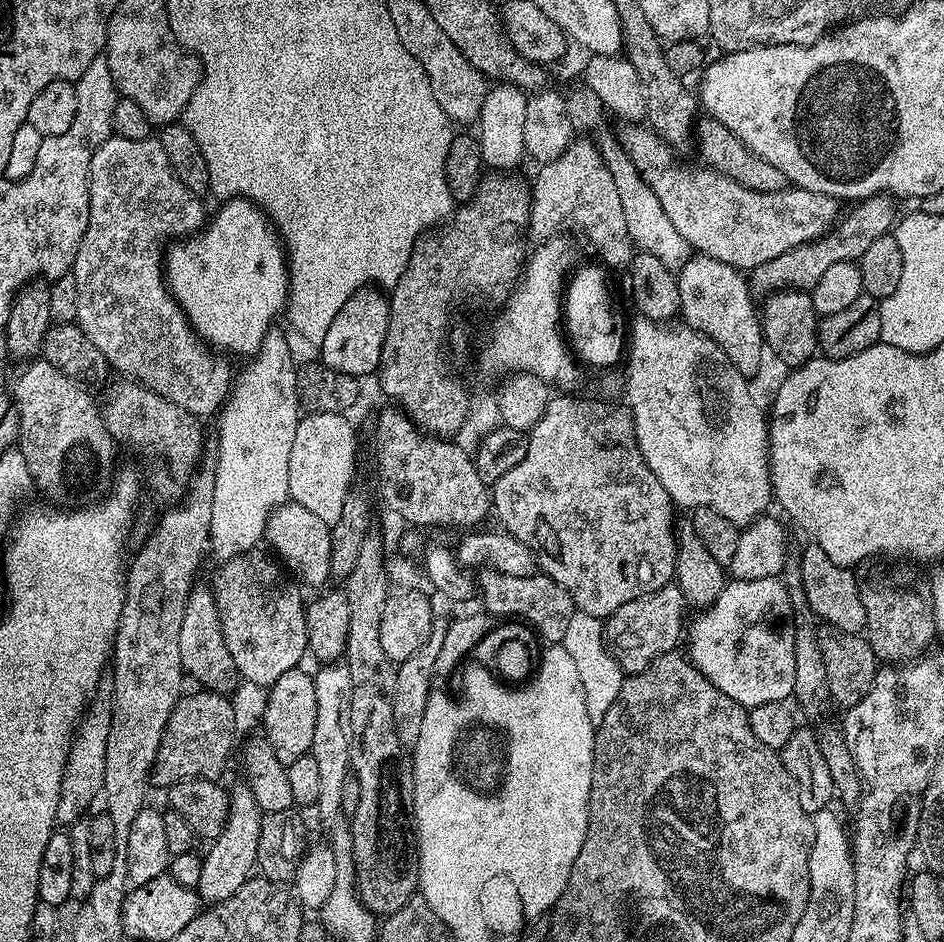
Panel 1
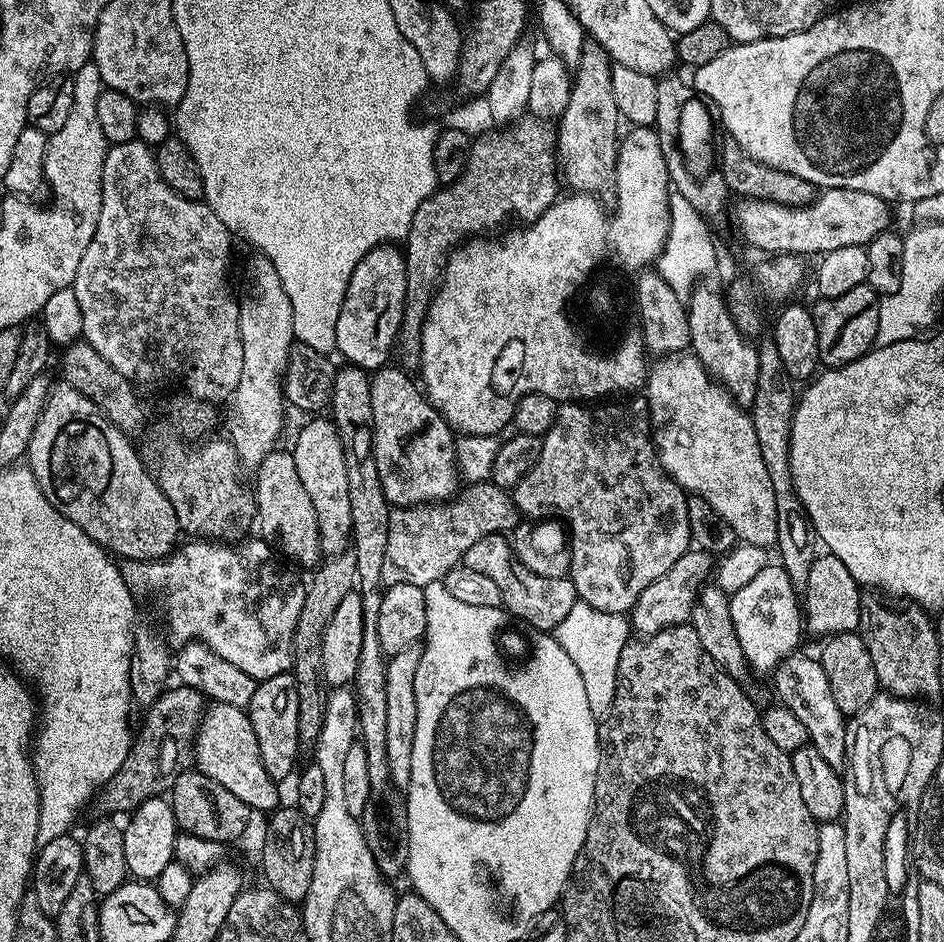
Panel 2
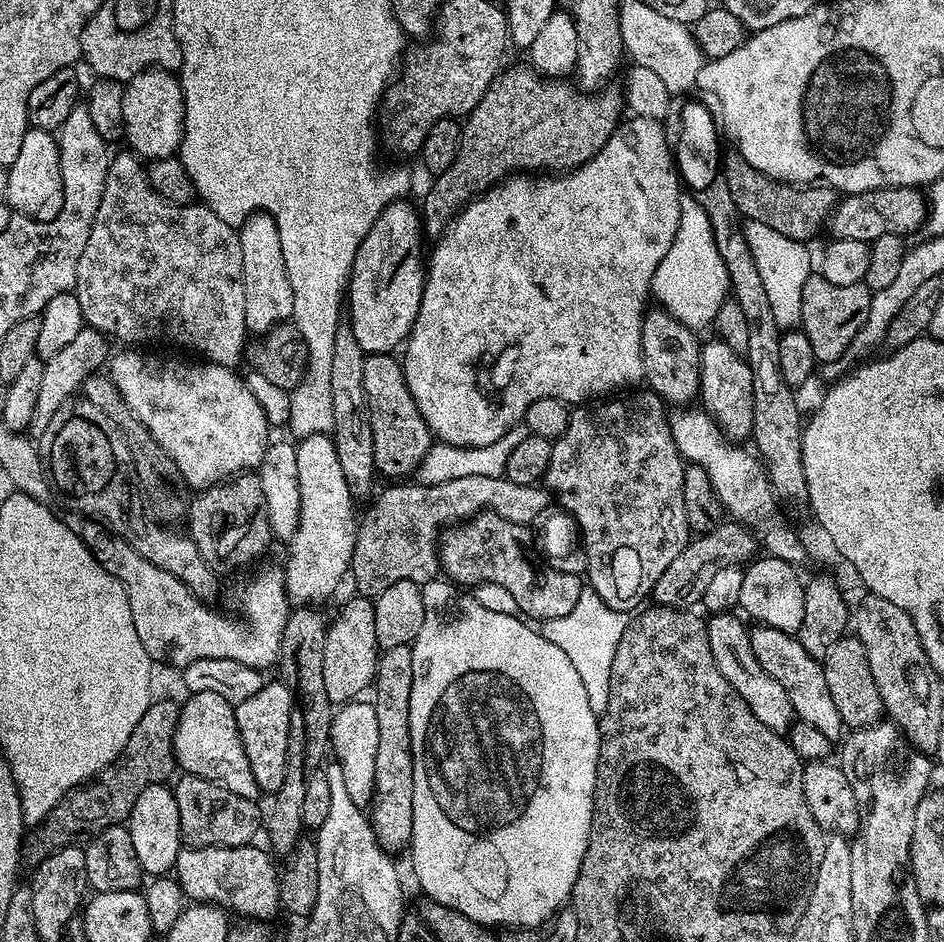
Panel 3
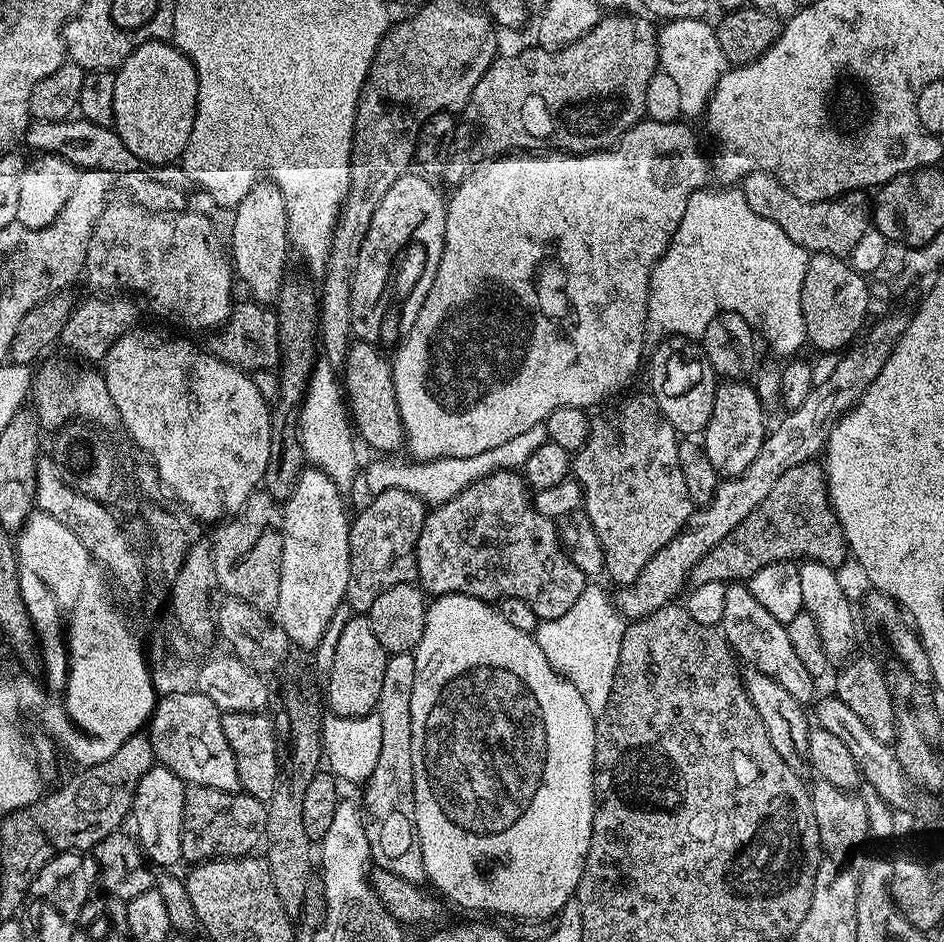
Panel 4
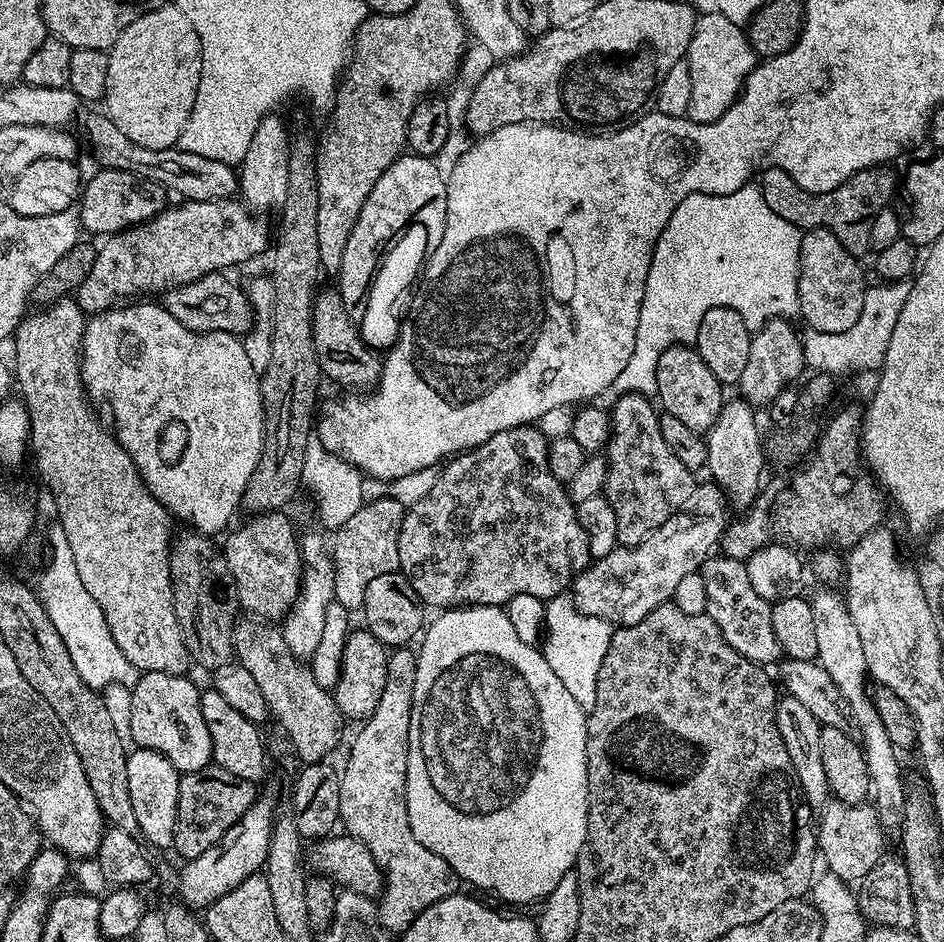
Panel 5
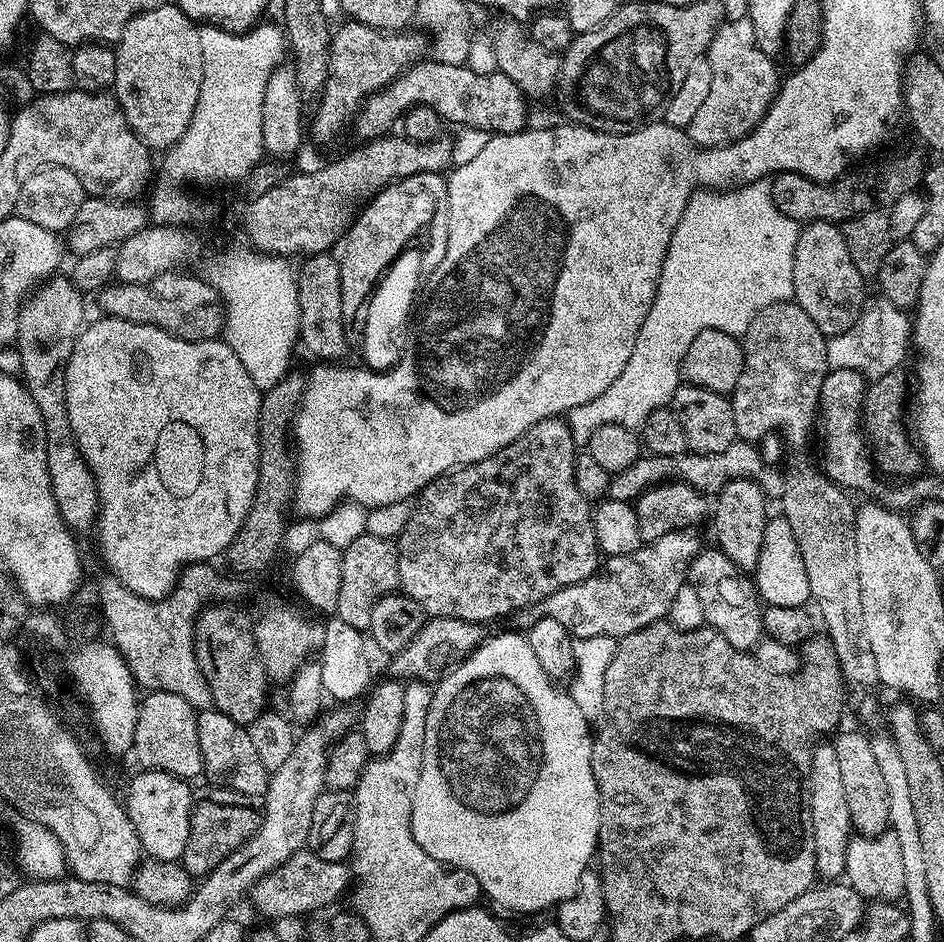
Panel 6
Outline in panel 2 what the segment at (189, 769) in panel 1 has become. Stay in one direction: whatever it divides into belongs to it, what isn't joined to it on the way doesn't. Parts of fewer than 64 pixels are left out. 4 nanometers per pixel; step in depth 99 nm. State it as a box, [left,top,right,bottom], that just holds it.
[99,683,206,814]

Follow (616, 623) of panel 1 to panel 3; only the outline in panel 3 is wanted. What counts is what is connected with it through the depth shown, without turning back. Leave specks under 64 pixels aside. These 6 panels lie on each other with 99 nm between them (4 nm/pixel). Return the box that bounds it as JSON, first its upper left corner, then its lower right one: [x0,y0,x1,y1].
[651,522,757,609]

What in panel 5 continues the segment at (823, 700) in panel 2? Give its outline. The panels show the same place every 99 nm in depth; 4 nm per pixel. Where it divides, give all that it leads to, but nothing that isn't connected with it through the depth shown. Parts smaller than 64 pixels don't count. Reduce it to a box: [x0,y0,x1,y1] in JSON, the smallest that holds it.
[699,554,781,666]

